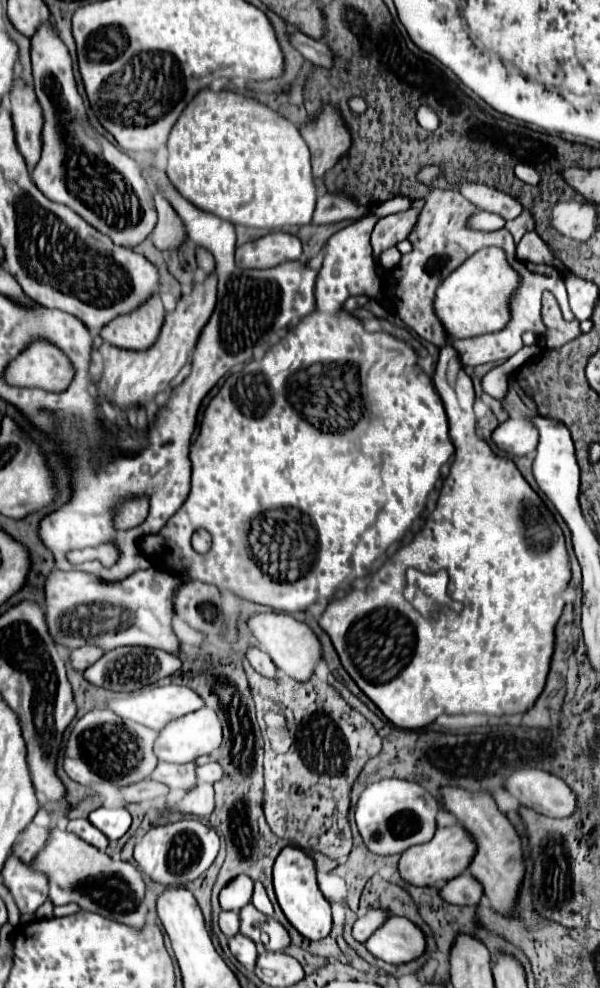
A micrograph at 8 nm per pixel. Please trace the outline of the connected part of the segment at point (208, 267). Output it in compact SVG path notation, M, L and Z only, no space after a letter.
M198 250L198 252L196 252L196 258L198 258L198 266L204 270L206 276L214 274L214 258L212 258L210 252L206 252L206 250Z

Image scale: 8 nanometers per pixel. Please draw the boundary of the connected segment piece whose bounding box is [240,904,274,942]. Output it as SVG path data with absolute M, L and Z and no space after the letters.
M248 904L246 908L240 910L240 932L248 938L252 938L254 942L258 942L260 938L260 932L262 932L262 926L264 924L274 924L268 916L260 914L252 904Z

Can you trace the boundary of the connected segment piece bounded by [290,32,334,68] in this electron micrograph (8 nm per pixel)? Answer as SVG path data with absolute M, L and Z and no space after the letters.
M294 32L294 34L290 36L290 40L292 40L292 46L298 48L300 54L302 54L308 62L312 62L312 64L316 64L316 66L320 66L320 68L334 68L332 52L330 52L330 48L328 48L324 42L314 40L314 38L310 38L310 36L306 36L306 34L300 34L300 32Z

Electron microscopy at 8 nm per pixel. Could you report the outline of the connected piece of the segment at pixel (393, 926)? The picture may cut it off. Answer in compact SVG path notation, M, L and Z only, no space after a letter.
M388 918L366 942L366 950L388 964L406 964L424 952L424 934L408 918Z

